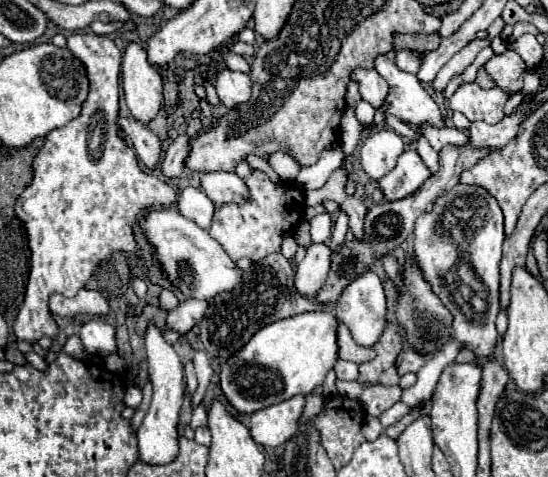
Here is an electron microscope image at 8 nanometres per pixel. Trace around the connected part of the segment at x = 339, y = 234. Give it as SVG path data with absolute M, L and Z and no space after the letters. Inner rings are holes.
M338 212L338 218L334 222L334 228L332 228L332 236L330 236L330 248L336 250L344 238L346 238L346 232L348 232L348 216L344 212Z

